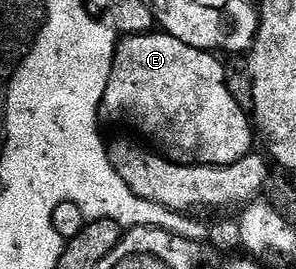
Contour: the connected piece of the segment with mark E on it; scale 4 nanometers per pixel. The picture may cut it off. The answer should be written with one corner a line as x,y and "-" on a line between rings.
152,31
150,33
133,33
124,36
115,46
115,58
113,67
109,71
109,83
103,92
102,116
111,121
120,121
123,125
128,125
131,129
136,129
143,137
148,137
152,141
150,144
156,150
166,151
165,156
168,161
175,161
178,165
232,165
241,159
245,159
253,152
251,145
251,133
253,137
253,121
248,110
237,107
237,99
229,95
227,86
228,70
223,69
223,65
218,61
214,52
197,47
189,47
189,43
181,43
181,39
173,39
173,35
162,31

